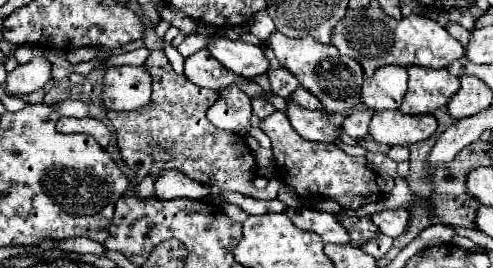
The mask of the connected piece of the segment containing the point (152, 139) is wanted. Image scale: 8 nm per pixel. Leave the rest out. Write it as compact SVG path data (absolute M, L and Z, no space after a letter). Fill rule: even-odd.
M154 50L144 64L152 74L150 104L130 112L108 112L122 158L136 172L136 196L154 196L154 182L158 174L162 170L176 168L200 184L218 184L220 190L234 190L256 199L276 199L278 188L282 186L279 179L269 180L266 190L258 190L252 182L258 176L258 166L246 138L232 130L214 128L206 118L206 110L218 100L218 92L192 88L192 82L186 76L172 76L172 66L162 50ZM178 150L186 150L188 154L180 154Z

